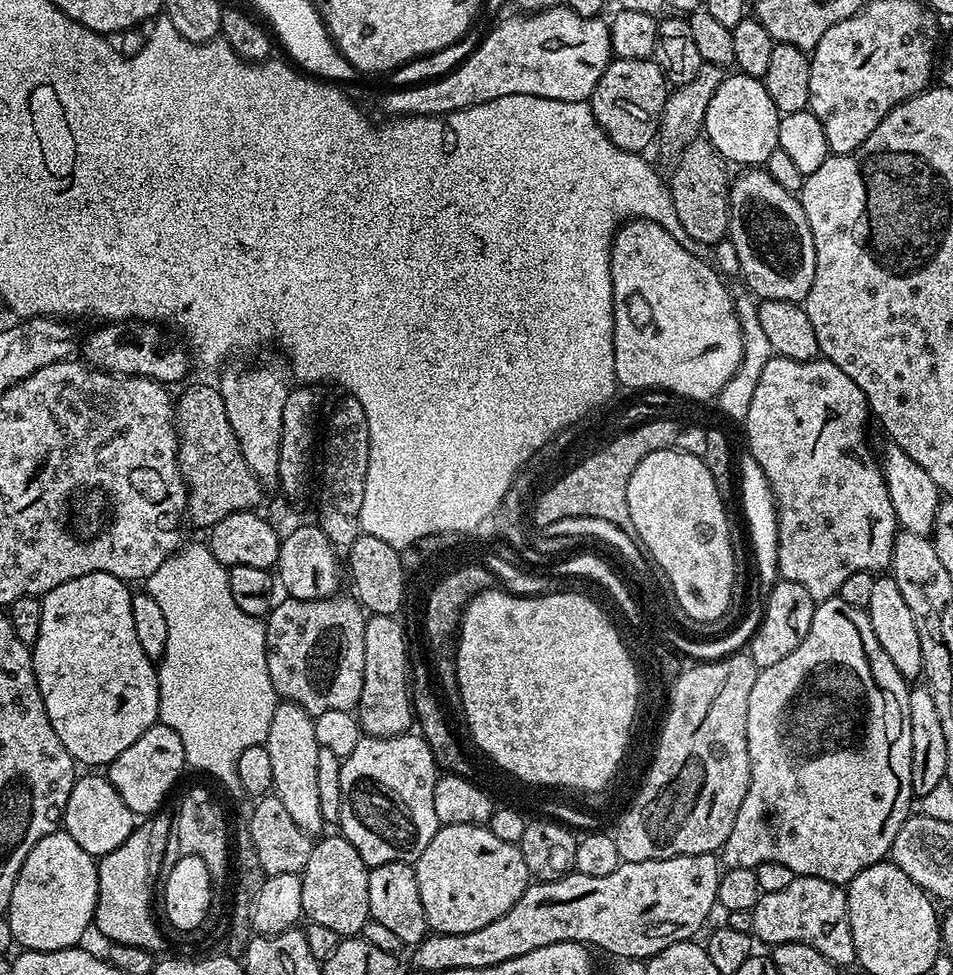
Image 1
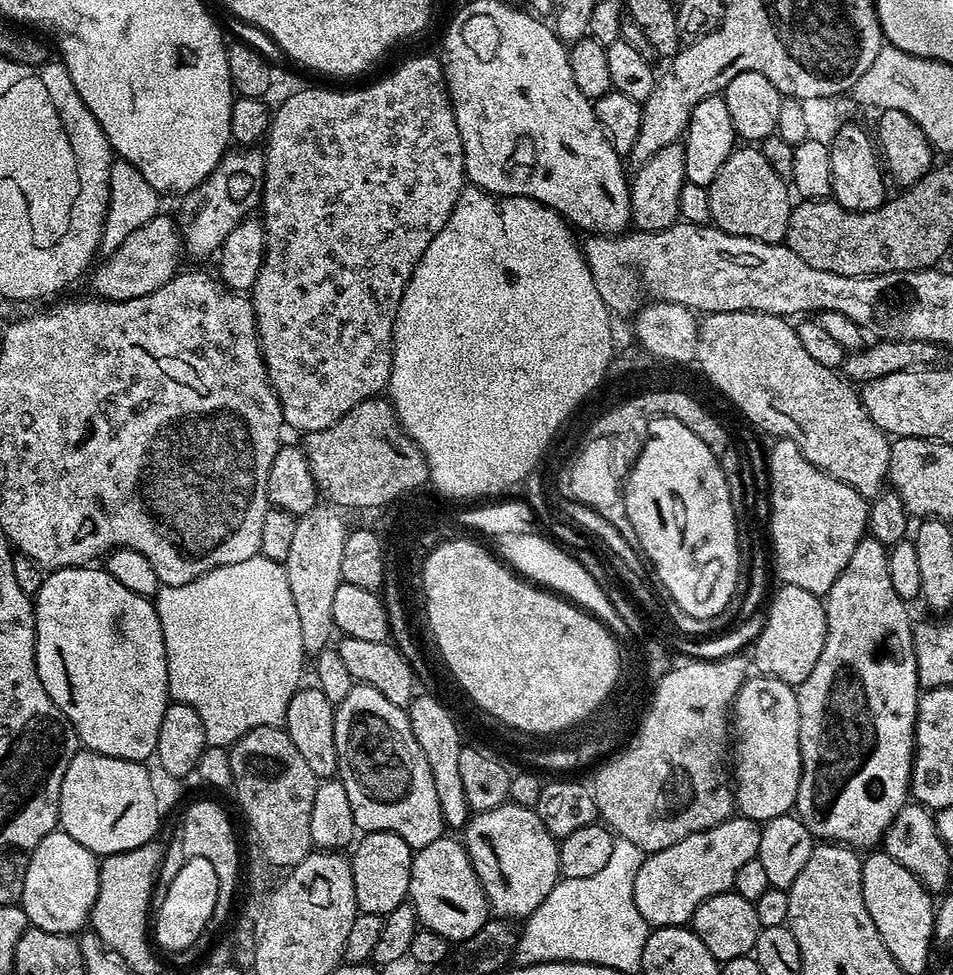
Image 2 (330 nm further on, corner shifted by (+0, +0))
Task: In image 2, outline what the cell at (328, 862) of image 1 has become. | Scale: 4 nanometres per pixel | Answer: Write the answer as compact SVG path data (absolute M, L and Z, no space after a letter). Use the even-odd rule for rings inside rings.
M370 832L355 841L350 859L354 874L354 898L360 912L385 917L408 900L413 855L414 849L393 832Z

